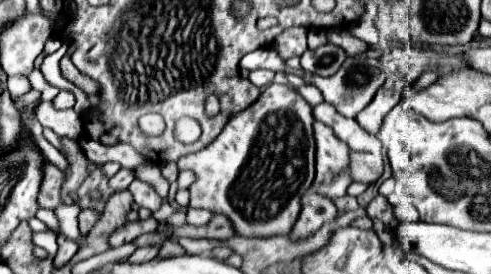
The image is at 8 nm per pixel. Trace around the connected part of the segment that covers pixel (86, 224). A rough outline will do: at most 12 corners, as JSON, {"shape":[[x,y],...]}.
{"shape":[[80,212],[80,234],[88,234],[100,214]]}

